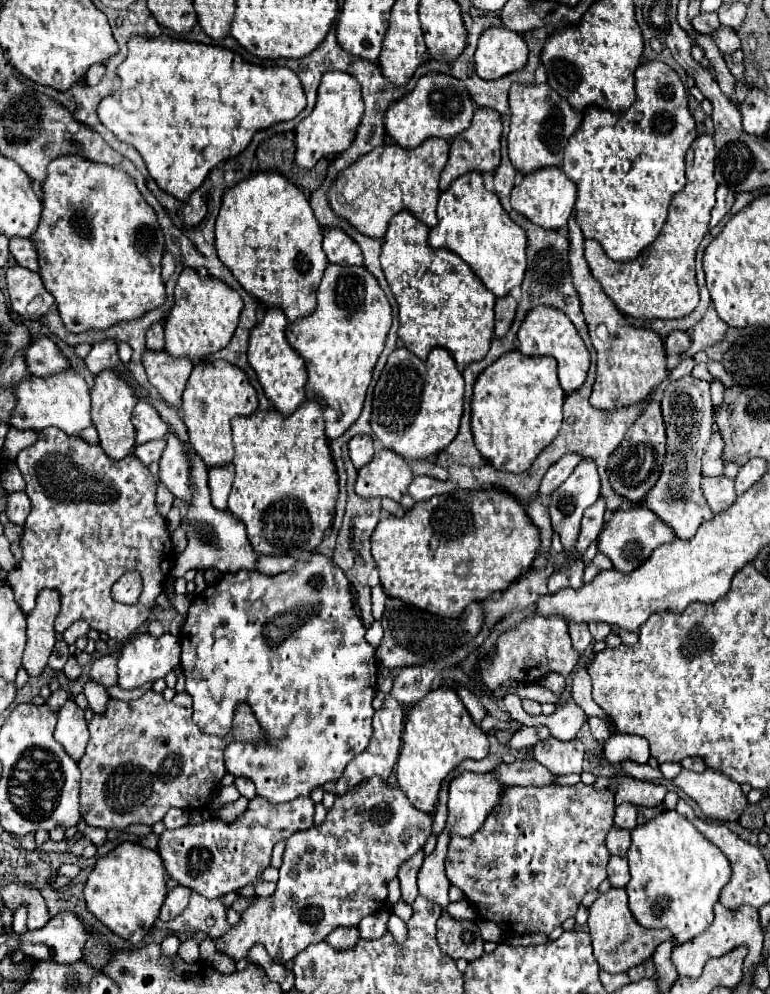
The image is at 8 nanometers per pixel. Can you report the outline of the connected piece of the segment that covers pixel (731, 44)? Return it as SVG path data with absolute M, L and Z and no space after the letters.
M720 27L716 33L712 33L712 39L722 53L734 53L736 49L740 49L740 39L730 27Z

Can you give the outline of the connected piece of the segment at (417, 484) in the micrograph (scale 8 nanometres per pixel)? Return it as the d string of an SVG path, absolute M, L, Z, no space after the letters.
M414 477L414 481L408 487L408 495L414 501L422 501L422 499L430 499L434 495L450 493L454 489L456 489L456 485L448 483L448 481L438 481L438 479L432 479L432 477Z

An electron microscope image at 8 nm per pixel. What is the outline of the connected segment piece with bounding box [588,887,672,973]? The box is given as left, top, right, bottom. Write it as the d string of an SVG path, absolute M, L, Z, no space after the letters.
M610 889L608 893L600 895L592 907L588 909L588 929L592 937L592 947L594 947L594 957L598 965L608 971L608 973L622 973L628 971L630 967L646 961L652 957L656 947L664 941L672 941L672 933L668 929L646 929L634 921L630 909L628 909L628 897L624 889Z

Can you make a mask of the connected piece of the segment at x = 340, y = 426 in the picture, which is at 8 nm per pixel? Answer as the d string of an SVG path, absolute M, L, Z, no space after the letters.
M330 263L324 271L322 283L316 291L318 305L314 313L296 319L288 325L286 339L296 349L308 369L308 381L306 381L306 397L308 399L322 399L320 403L324 409L324 421L326 421L326 435L328 439L340 437L360 415L366 389L372 379L372 369L384 349L384 341L388 335L388 329L392 325L392 307L380 289L378 281L374 281L374 275L366 267L346 267L346 265L334 265Z

